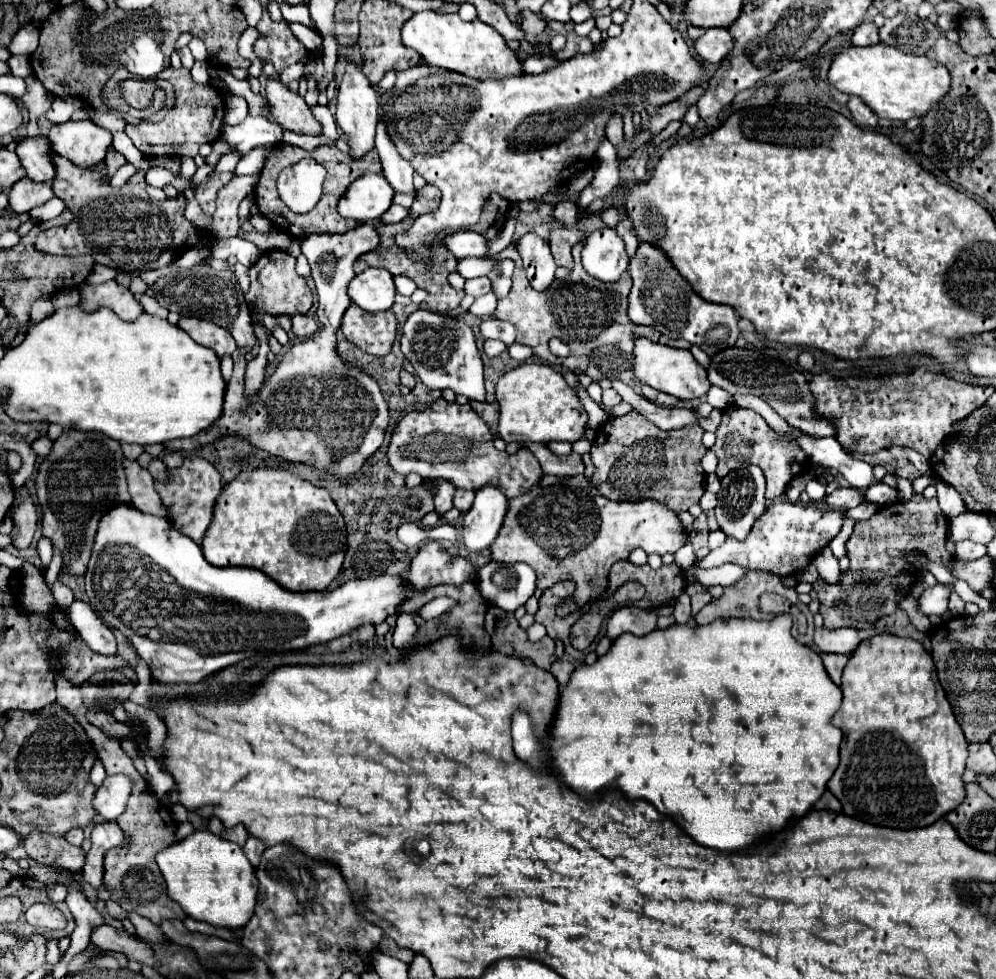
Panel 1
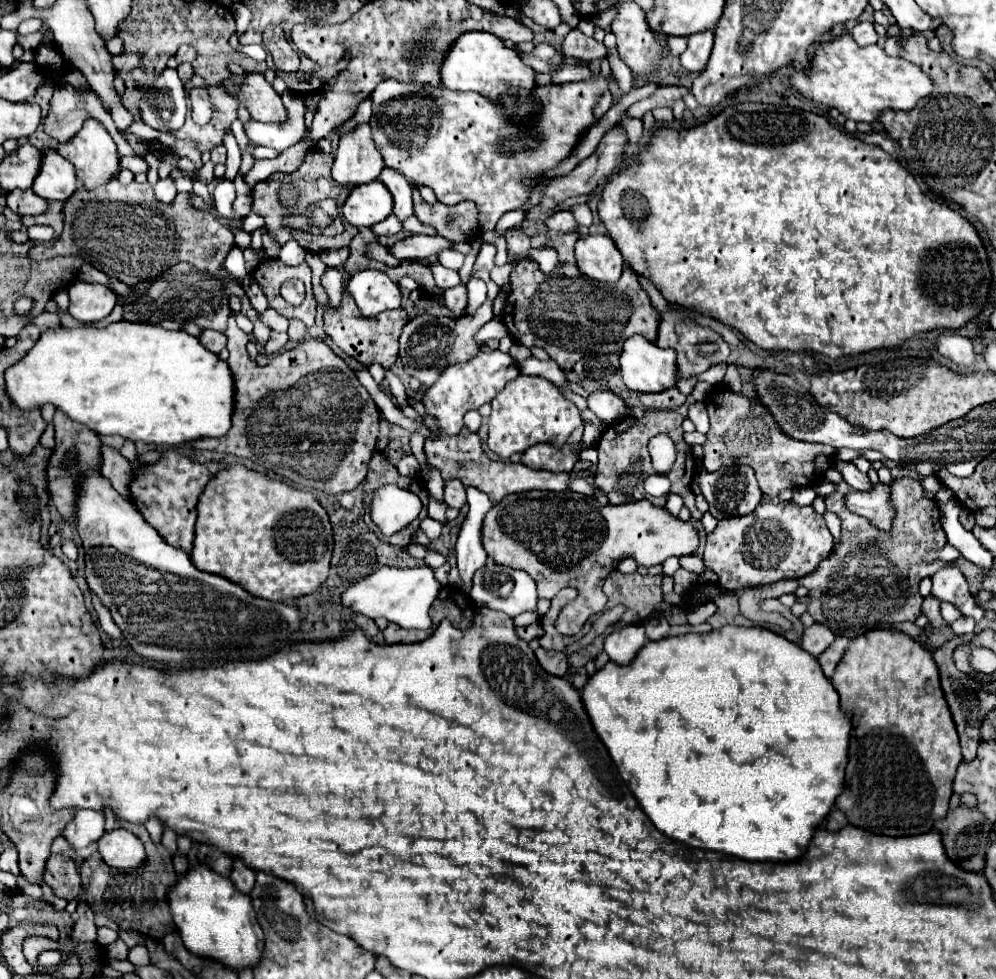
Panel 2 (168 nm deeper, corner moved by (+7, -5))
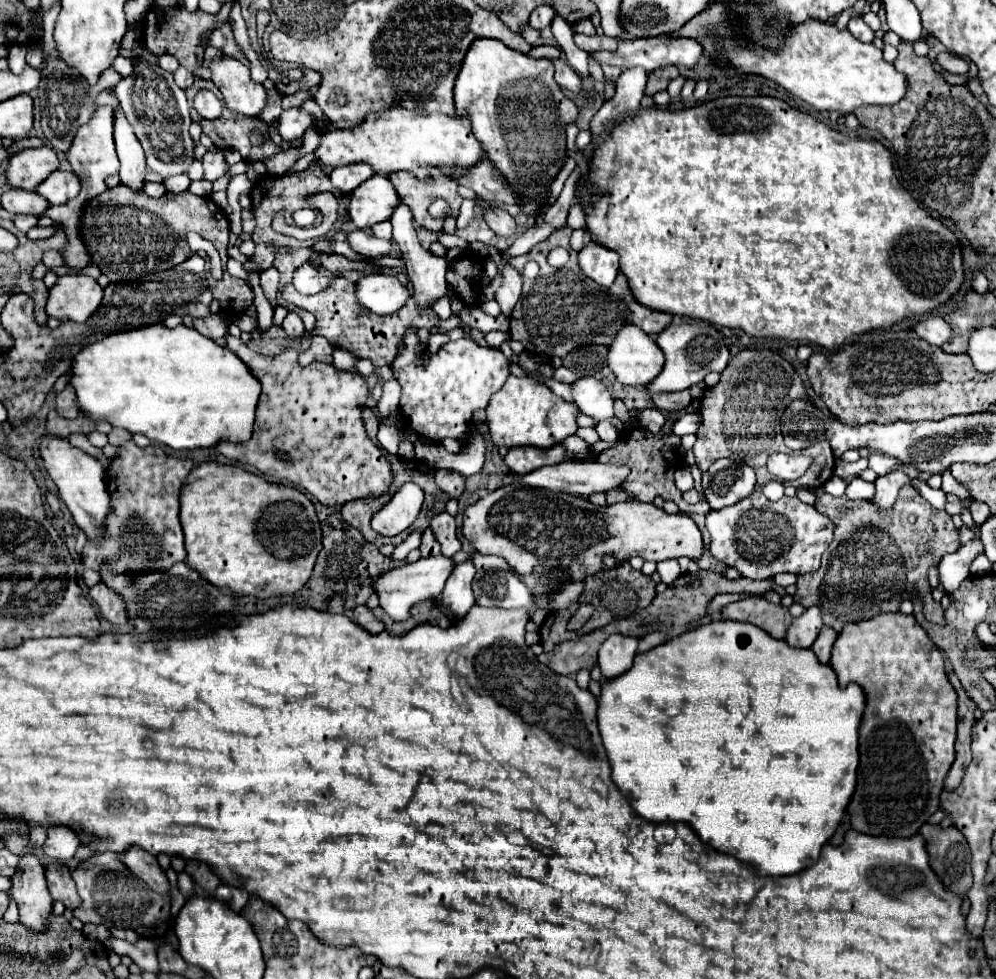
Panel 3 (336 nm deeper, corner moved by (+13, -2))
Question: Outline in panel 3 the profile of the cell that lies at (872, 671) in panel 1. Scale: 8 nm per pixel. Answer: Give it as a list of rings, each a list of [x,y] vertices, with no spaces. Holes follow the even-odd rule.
[[[899,611],[845,625],[833,645],[829,665],[837,673],[841,685],[859,683],[867,695],[867,709],[859,727],[861,763],[857,771],[857,791],[847,809],[851,827],[873,837],[917,835],[919,827],[939,809],[943,779],[955,757],[957,693],[947,677],[945,657],[937,651],[915,617]]]

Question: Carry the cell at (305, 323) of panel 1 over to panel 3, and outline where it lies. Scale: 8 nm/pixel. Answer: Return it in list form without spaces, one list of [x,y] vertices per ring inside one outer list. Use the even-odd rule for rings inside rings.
[[[287,313],[287,317],[285,317],[285,321],[283,321],[283,325],[281,325],[283,329],[285,329],[285,333],[291,337],[291,339],[299,339],[299,337],[303,337],[303,333],[305,333],[305,327],[303,327],[303,321],[301,321],[301,317],[297,315],[297,313]]]

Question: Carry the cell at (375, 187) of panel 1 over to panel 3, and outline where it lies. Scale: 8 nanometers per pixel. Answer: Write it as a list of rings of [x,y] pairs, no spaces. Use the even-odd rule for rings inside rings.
[[[373,175],[351,193],[347,211],[359,229],[367,229],[379,221],[387,221],[399,203],[399,193],[391,181],[383,175]]]

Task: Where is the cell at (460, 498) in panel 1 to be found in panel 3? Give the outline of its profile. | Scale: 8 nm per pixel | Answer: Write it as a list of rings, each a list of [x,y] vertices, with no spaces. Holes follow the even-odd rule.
[[[437,469],[435,471],[437,487],[445,493],[449,493],[453,499],[459,499],[459,495],[465,491],[465,477],[451,469]]]

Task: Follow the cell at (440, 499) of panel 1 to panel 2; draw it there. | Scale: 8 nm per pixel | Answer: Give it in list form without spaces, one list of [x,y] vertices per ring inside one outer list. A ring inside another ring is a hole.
[[[427,518],[427,520],[423,520],[423,522],[421,522],[421,528],[423,528],[423,530],[425,530],[425,534],[433,540],[433,538],[437,538],[437,536],[441,534],[441,528],[443,528],[443,526],[441,526],[437,520]]]

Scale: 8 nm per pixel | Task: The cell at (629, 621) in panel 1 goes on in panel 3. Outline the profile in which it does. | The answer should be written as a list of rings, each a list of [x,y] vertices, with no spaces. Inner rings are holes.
[[[611,635],[599,649],[599,667],[605,681],[615,679],[631,669],[637,653],[637,639],[625,635]]]

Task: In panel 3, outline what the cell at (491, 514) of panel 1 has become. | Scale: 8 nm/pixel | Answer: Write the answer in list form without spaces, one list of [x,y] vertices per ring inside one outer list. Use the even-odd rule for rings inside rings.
[[[471,561],[459,563],[455,567],[455,571],[451,573],[451,577],[445,583],[445,589],[441,591],[439,599],[441,599],[441,609],[457,619],[463,619],[467,615],[467,611],[475,605],[475,597],[471,591],[471,579],[475,575],[475,567]]]

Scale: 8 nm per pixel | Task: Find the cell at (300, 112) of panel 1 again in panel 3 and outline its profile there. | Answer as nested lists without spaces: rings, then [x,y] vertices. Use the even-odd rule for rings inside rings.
[[[215,57],[209,65],[211,81],[221,91],[225,105],[239,115],[255,117],[267,103],[265,87],[251,81],[249,67],[233,57]]]

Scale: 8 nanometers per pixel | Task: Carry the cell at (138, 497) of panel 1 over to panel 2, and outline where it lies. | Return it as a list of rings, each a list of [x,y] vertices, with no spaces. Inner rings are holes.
[[[103,446],[101,448],[103,452],[103,462],[101,462],[101,474],[105,478],[109,478],[109,482],[113,484],[113,488],[125,498],[125,500],[131,500],[131,492],[129,492],[129,484],[131,484],[131,478],[133,478],[133,472],[131,472],[131,466],[129,462],[115,450],[115,448],[109,448],[109,446]]]

